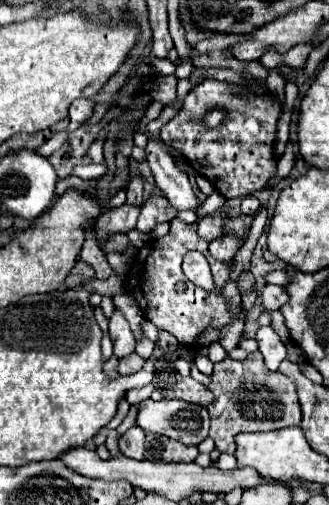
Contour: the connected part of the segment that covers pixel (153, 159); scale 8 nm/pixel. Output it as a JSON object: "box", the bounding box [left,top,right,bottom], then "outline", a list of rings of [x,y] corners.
{"box":[146,138,200,212],"outline":[[[150,138],[148,146],[146,146],[146,154],[148,154],[148,164],[150,164],[150,170],[154,174],[158,188],[174,204],[174,208],[198,212],[200,202],[192,192],[188,176],[184,172],[180,172],[174,166],[172,156],[168,156],[162,150],[162,140]]]}

